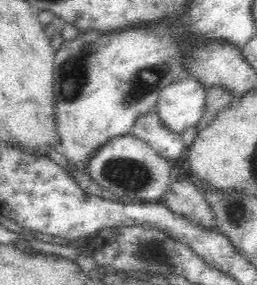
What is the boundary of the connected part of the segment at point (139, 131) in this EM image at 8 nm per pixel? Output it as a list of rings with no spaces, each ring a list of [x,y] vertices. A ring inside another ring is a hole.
[[[155,109],[151,113],[139,117],[139,121],[135,121],[133,135],[137,139],[145,141],[147,145],[151,145],[161,157],[165,157],[169,161],[173,161],[173,159],[185,159],[187,147],[183,143],[183,135],[167,131],[161,125]]]

